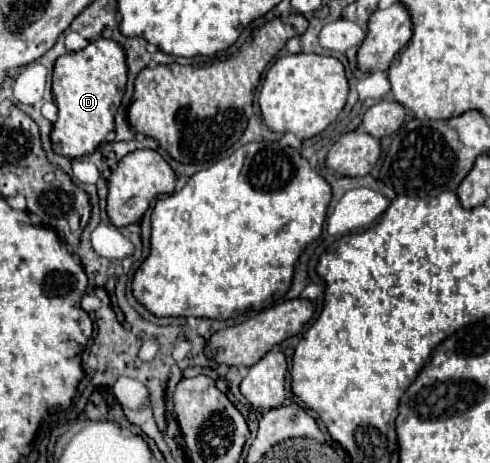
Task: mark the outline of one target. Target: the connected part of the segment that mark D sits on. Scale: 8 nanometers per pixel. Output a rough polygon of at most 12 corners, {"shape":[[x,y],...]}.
{"shape":[[95,39],[55,61],[53,151],[91,155],[115,127],[125,49]]}

